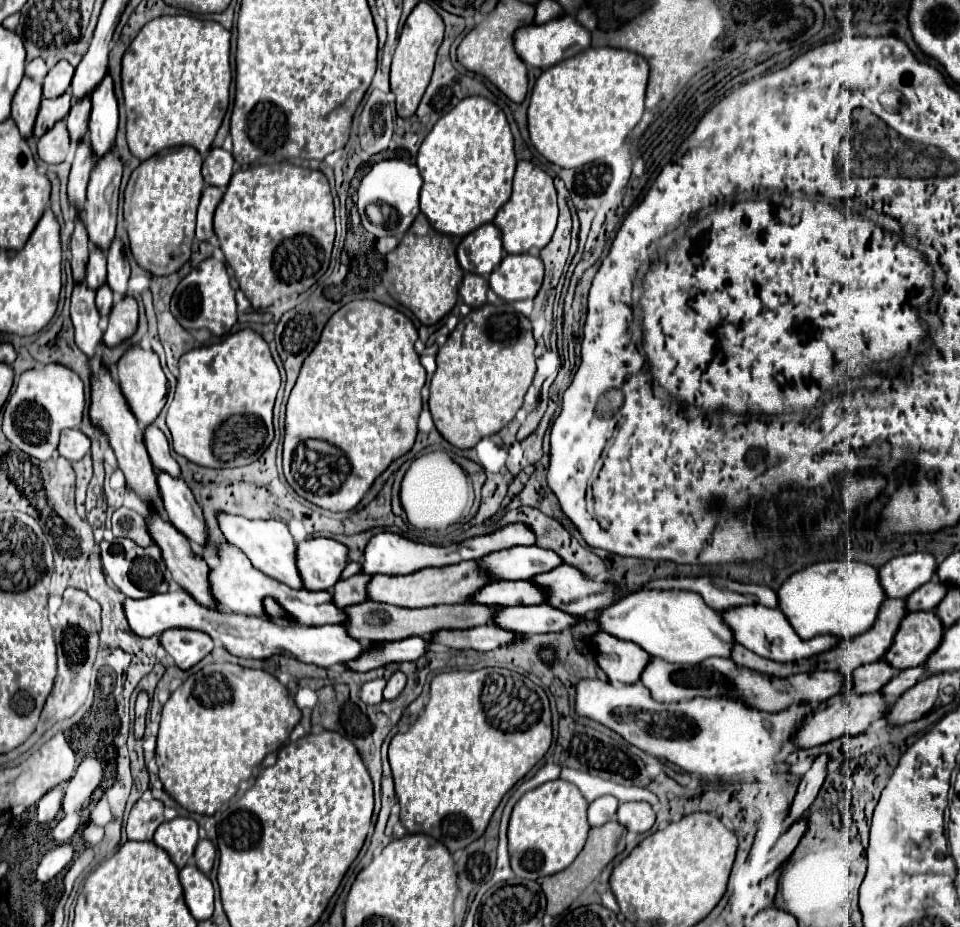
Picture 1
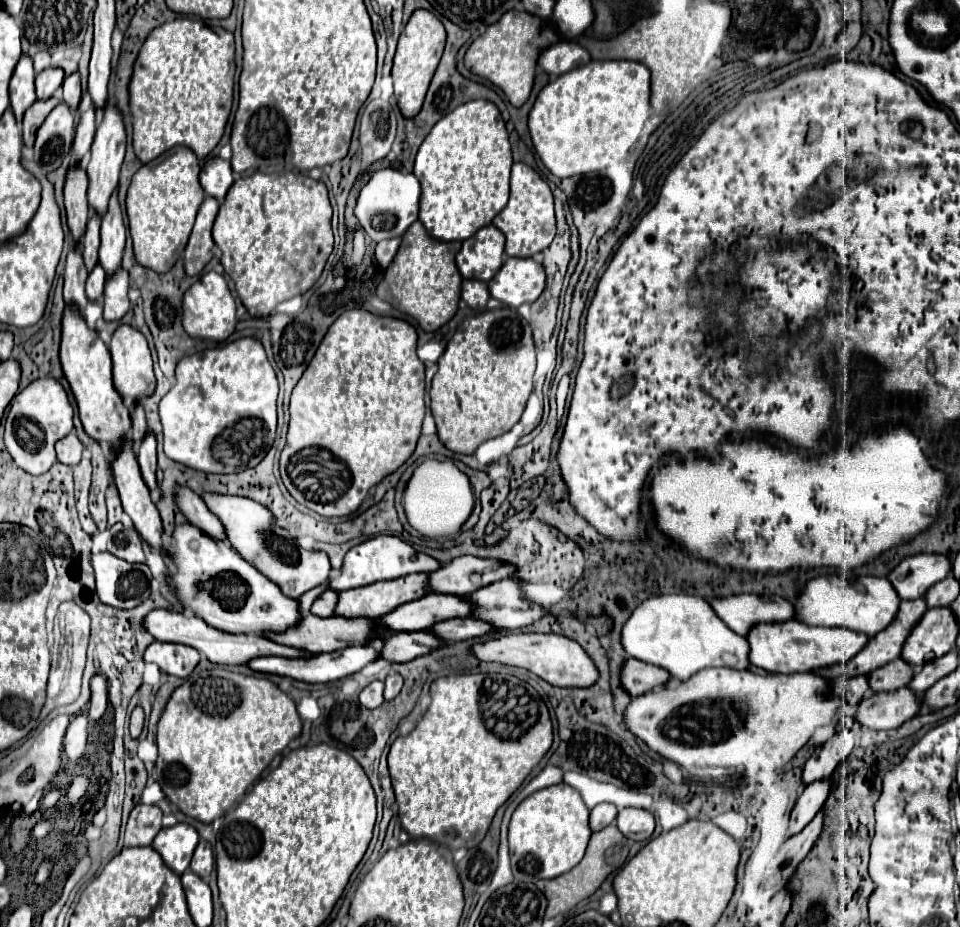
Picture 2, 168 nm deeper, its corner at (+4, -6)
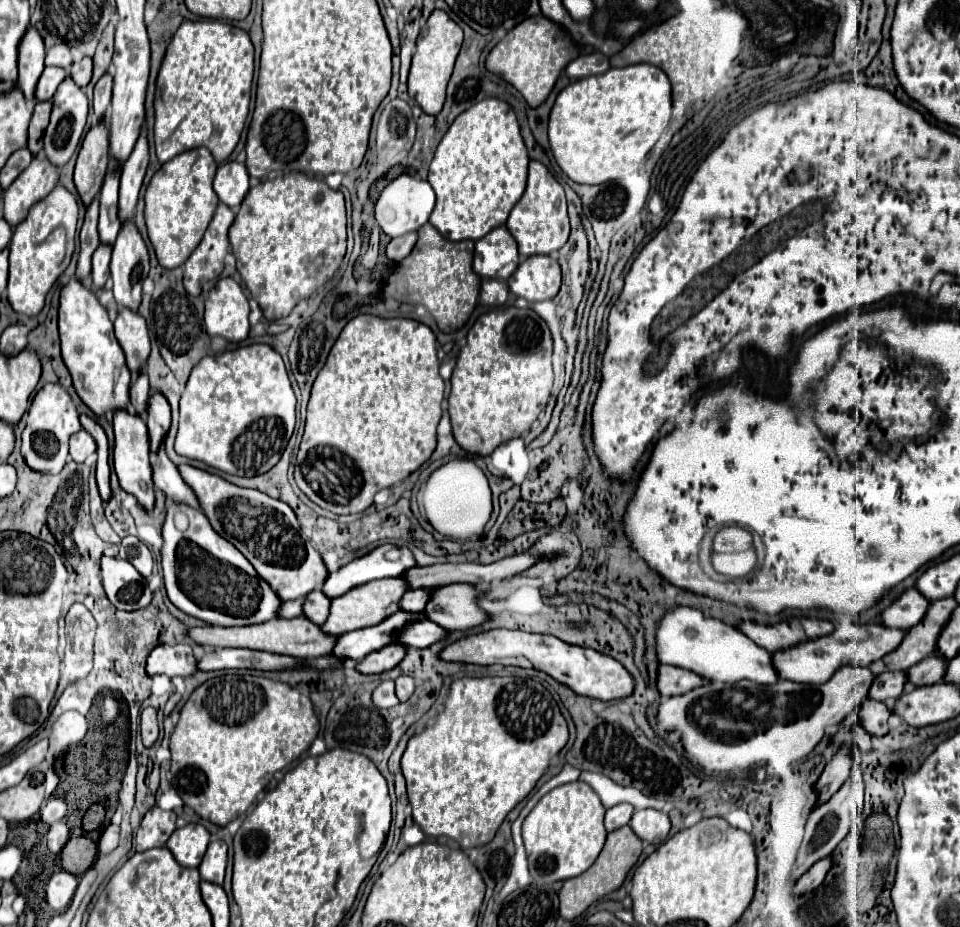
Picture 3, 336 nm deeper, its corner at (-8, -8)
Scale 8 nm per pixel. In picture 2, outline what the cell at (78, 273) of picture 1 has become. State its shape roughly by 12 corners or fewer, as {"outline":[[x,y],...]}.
{"outline":[[75,164],[65,174],[67,224],[75,240],[85,232],[87,172]]}

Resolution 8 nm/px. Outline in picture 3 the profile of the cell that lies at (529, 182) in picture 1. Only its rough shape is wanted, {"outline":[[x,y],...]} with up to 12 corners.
{"outline":[[529,162],[507,228],[521,256],[551,254],[569,238],[563,186]]}

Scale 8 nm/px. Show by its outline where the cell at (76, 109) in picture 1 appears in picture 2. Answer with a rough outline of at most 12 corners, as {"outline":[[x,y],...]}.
{"outline":[[73,72],[61,84],[63,100],[71,108],[79,106],[79,72]]}

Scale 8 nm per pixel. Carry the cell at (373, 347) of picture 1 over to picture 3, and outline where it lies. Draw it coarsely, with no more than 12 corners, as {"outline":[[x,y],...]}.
{"outline":[[349,320],[311,388],[301,492],[367,510],[433,454],[431,328]]}

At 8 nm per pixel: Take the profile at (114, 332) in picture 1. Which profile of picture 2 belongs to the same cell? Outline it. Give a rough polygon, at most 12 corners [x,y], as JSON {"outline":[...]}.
{"outline":[[129,274],[107,276],[105,320],[121,320],[129,310]]}

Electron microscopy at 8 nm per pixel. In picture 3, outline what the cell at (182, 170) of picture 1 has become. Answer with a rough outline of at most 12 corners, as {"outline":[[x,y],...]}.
{"outline":[[207,148],[165,162],[145,190],[149,240],[181,266],[217,208]]}

